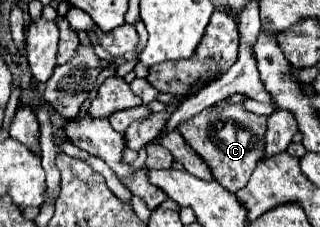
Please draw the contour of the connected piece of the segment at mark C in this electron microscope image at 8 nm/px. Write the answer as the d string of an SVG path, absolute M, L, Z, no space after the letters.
M222 101L204 109L192 119L182 121L178 125L178 133L208 165L212 165L210 169L214 171L214 175L218 175L218 183L228 191L236 193L240 187L244 187L256 163L264 157L266 123L268 123L268 117L254 115L246 111L240 103L230 105Z

